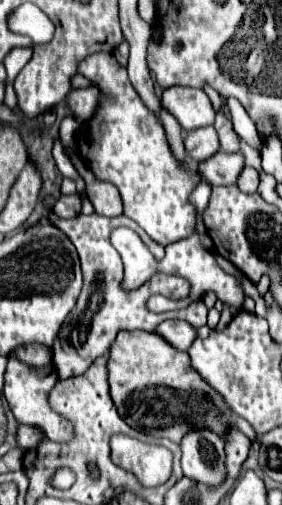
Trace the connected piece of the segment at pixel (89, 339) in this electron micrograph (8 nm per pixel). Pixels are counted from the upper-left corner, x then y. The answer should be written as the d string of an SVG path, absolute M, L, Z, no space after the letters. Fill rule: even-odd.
M51 213L49 219L55 227L65 231L65 235L73 241L73 245L77 247L79 259L81 259L81 269L83 269L83 289L81 289L81 295L77 299L77 305L67 315L67 319L65 319L61 331L59 331L59 337L51 347L53 365L57 367L61 379L81 375L83 371L89 369L89 365L97 357L107 355L111 343L115 341L115 335L121 329L153 331L165 319L185 319L185 321L191 321L195 327L201 327L201 325L207 323L207 311L209 309L205 307L203 299L195 299L189 307L179 309L179 311L169 311L169 313L153 313L145 307L149 297L157 295L157 293L171 297L171 299L185 297L187 295L187 281L183 281L179 277L155 275L149 283L145 283L143 287L139 287L131 295L119 291L119 283L123 279L123 263L121 263L117 249L109 241L109 233L111 233L113 227L119 227L119 225L131 227L139 233L139 225L135 221L127 219L125 215L109 219L109 217L103 217L99 213L91 213L91 215L81 213L73 219L59 219L55 213Z

